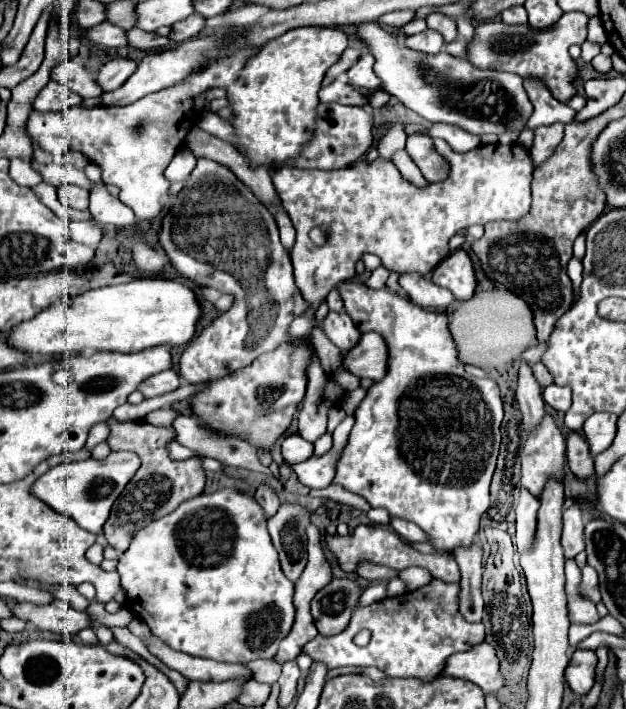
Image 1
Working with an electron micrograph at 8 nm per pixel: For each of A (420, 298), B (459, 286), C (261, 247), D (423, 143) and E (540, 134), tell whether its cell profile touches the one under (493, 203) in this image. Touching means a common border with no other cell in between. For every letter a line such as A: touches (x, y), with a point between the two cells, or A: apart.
A: touches (414, 272)
B: touches (438, 263)
C: touches (300, 293)
D: touches (445, 158)
E: touches (532, 158)

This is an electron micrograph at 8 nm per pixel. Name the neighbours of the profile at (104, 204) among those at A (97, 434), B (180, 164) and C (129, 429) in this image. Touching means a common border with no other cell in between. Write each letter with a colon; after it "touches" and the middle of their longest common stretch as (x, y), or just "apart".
A: apart
B: apart
C: apart

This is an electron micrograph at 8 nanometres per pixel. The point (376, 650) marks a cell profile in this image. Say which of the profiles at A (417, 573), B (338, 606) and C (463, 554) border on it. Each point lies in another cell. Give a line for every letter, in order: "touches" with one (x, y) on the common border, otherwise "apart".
A: touches (420, 587)
B: touches (341, 631)
C: touches (460, 610)

